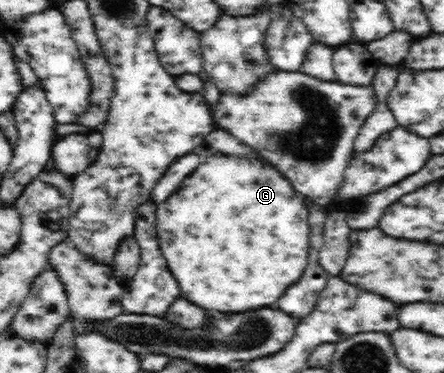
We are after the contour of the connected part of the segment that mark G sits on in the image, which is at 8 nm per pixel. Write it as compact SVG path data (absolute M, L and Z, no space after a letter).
M213 155L155 209L161 251L192 304L229 314L269 307L295 283L309 255L309 207L272 164Z

